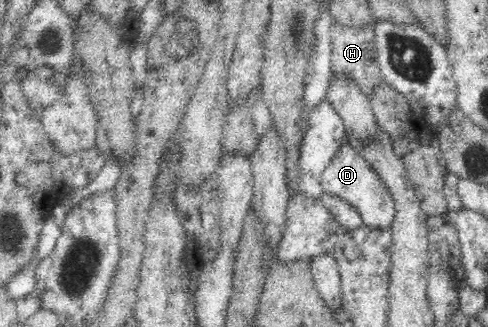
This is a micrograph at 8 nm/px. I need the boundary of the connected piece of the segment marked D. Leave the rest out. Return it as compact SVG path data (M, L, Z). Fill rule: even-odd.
M343 143L333 160L323 171L321 184L324 192L338 196L357 209L365 225L375 228L391 227L396 213L394 200L385 183L373 167L347 143Z

